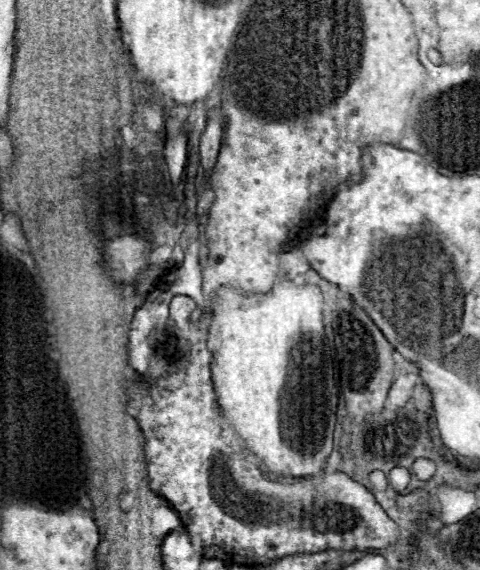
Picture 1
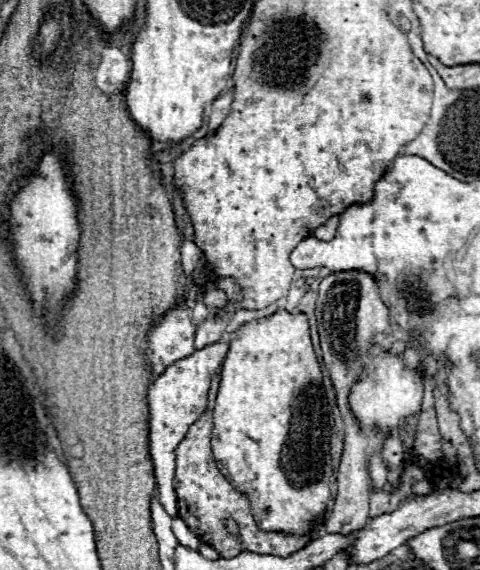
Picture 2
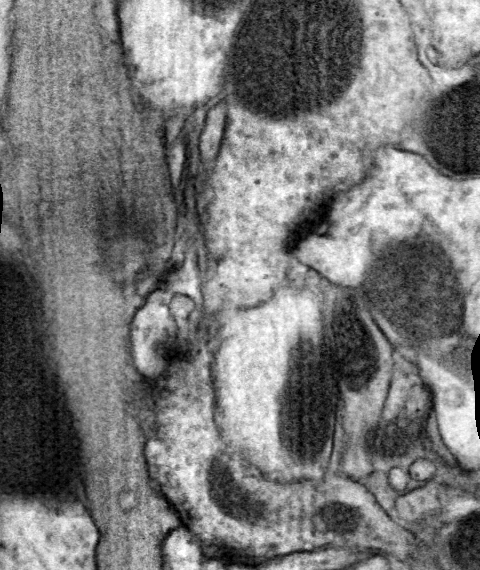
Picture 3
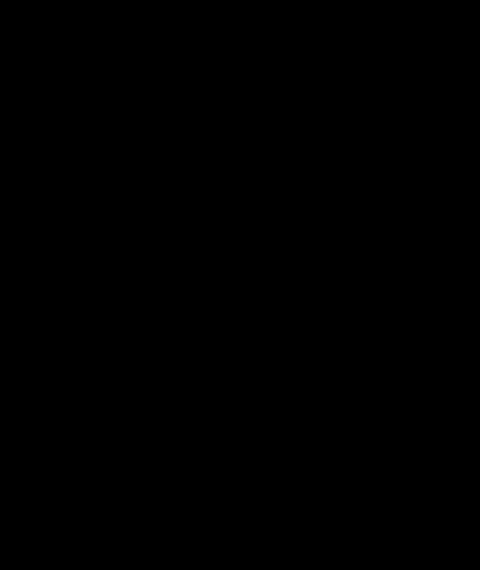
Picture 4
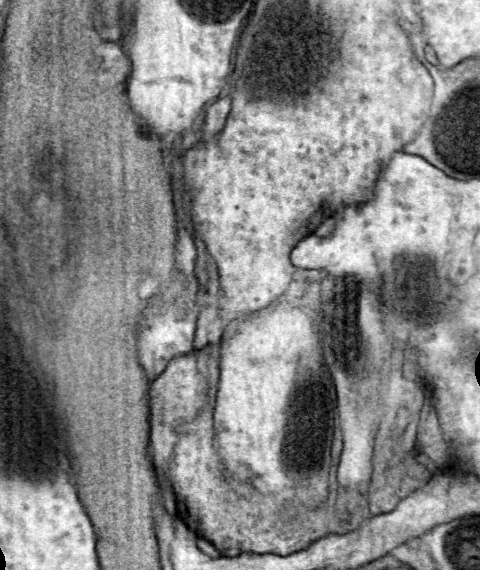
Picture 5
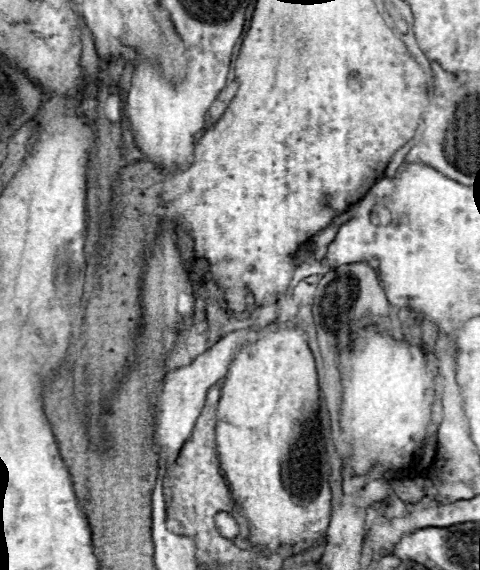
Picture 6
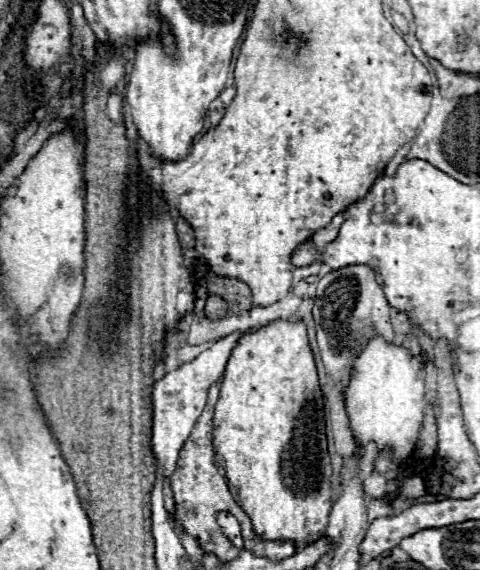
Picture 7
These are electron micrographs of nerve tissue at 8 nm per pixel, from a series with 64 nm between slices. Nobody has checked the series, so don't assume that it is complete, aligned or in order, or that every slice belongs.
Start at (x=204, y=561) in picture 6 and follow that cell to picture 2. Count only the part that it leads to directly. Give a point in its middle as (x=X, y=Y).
(x=206, y=499)

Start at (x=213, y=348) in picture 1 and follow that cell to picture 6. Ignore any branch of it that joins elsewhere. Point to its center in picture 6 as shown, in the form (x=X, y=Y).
(x=269, y=437)

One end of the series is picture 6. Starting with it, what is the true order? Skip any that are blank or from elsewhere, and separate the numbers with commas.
6, 7, 2, 5, 3, 1

